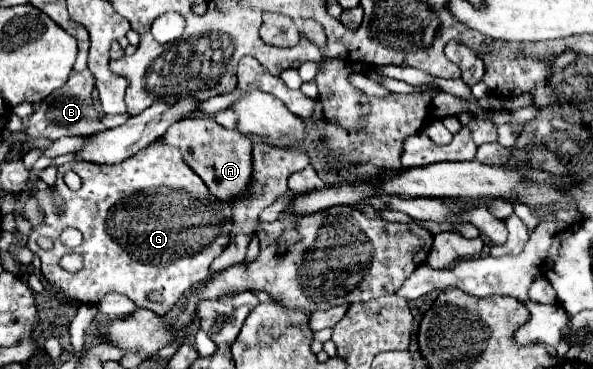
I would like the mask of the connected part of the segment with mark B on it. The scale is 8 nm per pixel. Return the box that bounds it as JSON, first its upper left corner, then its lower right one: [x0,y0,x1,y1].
[28,70,106,140]

